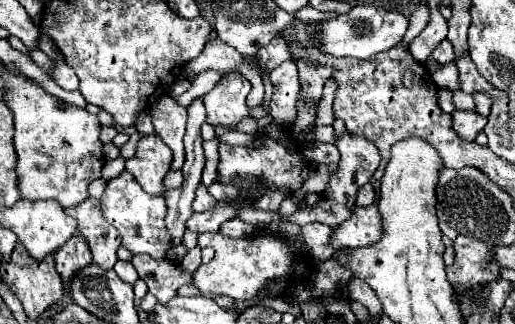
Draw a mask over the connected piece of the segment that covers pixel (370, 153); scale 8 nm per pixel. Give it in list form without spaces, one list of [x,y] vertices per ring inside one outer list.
[[[344,134],[338,142],[336,142],[338,150],[340,150],[340,162],[338,162],[338,170],[334,174],[330,174],[330,182],[328,182],[328,188],[326,192],[322,194],[320,202],[316,202],[314,206],[310,208],[302,208],[302,210],[296,210],[292,216],[284,218],[286,222],[292,222],[292,224],[298,224],[298,226],[304,226],[308,222],[320,222],[320,224],[326,224],[326,226],[334,226],[334,224],[340,224],[342,220],[346,220],[346,216],[350,216],[350,212],[356,208],[354,204],[354,196],[358,192],[358,188],[366,182],[370,182],[372,174],[376,172],[378,164],[380,164],[380,152],[378,148],[374,148],[374,144],[370,144],[368,140],[362,140],[360,136],[354,136],[354,134]]]

